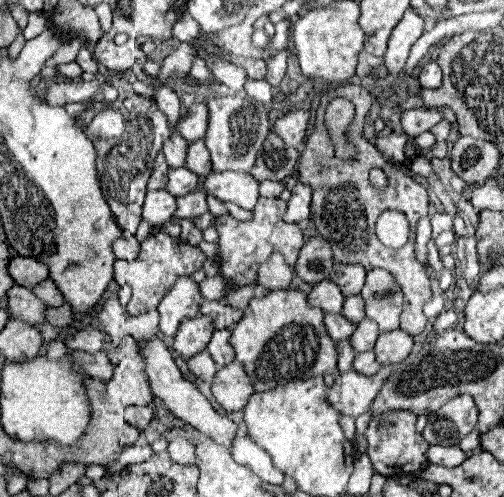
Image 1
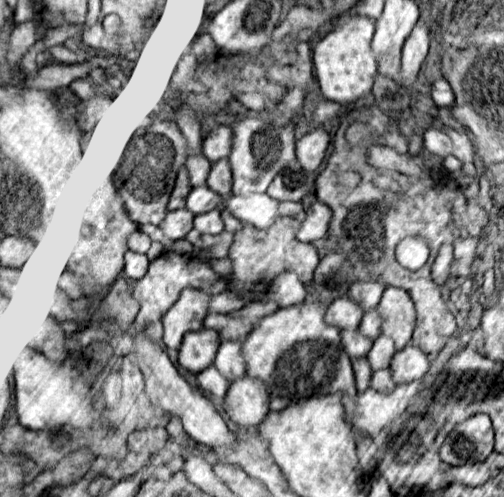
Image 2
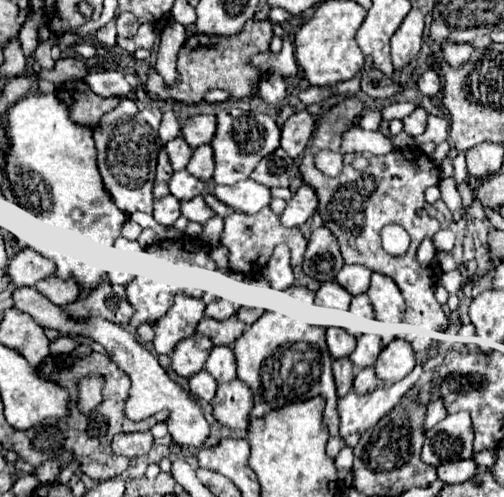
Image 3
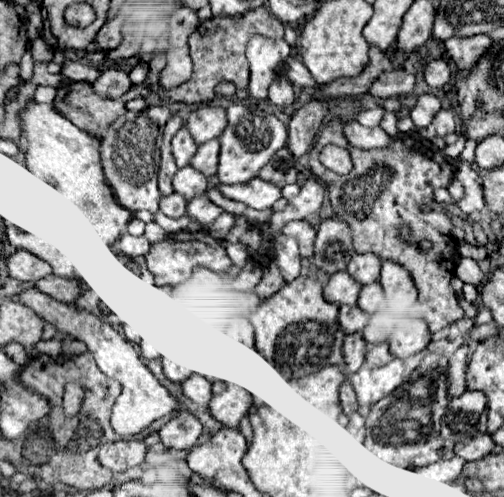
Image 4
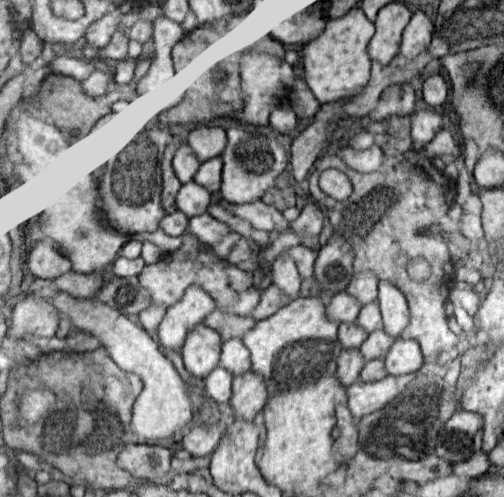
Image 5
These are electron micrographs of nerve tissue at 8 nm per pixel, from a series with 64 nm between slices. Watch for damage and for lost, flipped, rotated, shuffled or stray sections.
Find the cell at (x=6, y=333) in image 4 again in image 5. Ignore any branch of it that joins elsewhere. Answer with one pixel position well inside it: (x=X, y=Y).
(x=33, y=315)

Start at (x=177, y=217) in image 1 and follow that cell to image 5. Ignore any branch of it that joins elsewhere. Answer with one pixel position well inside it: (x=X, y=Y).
(x=210, y=231)

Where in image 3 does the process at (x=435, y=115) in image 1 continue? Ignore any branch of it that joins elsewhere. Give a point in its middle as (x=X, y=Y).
(x=416, y=123)

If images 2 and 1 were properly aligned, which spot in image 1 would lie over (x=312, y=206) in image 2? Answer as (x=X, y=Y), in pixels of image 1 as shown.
(x=295, y=186)

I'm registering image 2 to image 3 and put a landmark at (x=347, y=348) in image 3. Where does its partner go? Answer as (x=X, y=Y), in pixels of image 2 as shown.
(x=365, y=346)

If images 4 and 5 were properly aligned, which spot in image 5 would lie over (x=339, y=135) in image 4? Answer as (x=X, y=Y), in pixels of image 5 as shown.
(x=339, y=159)

